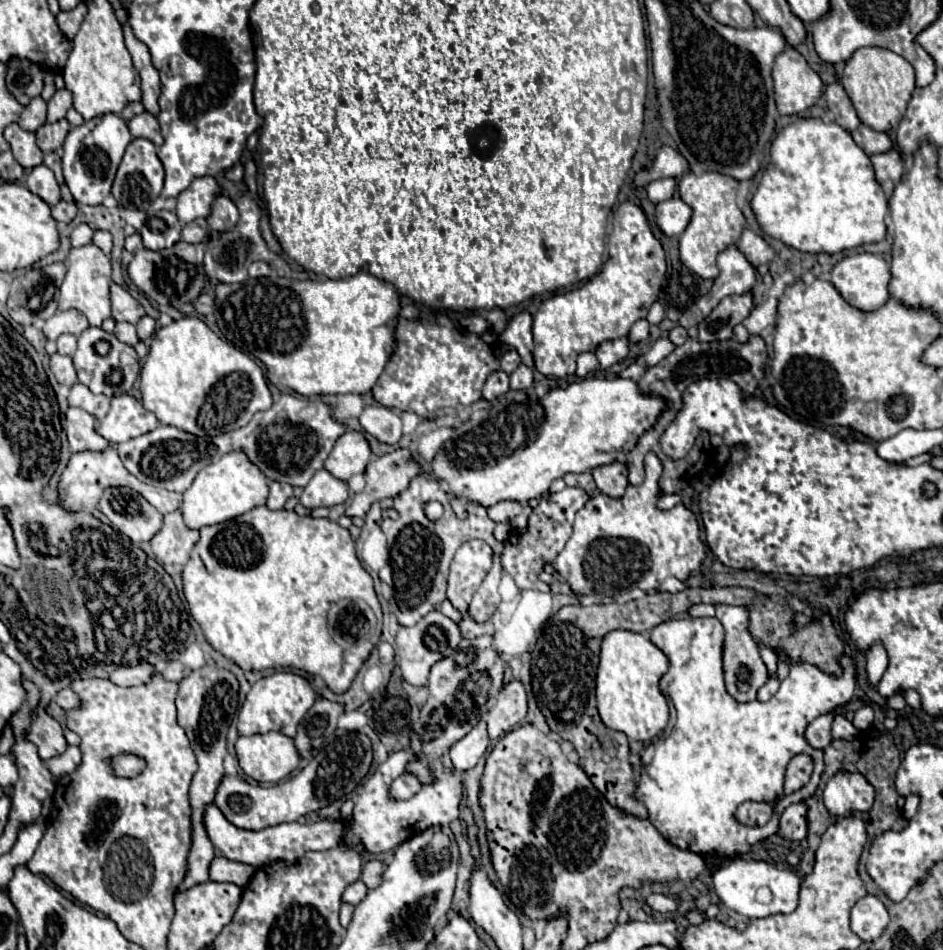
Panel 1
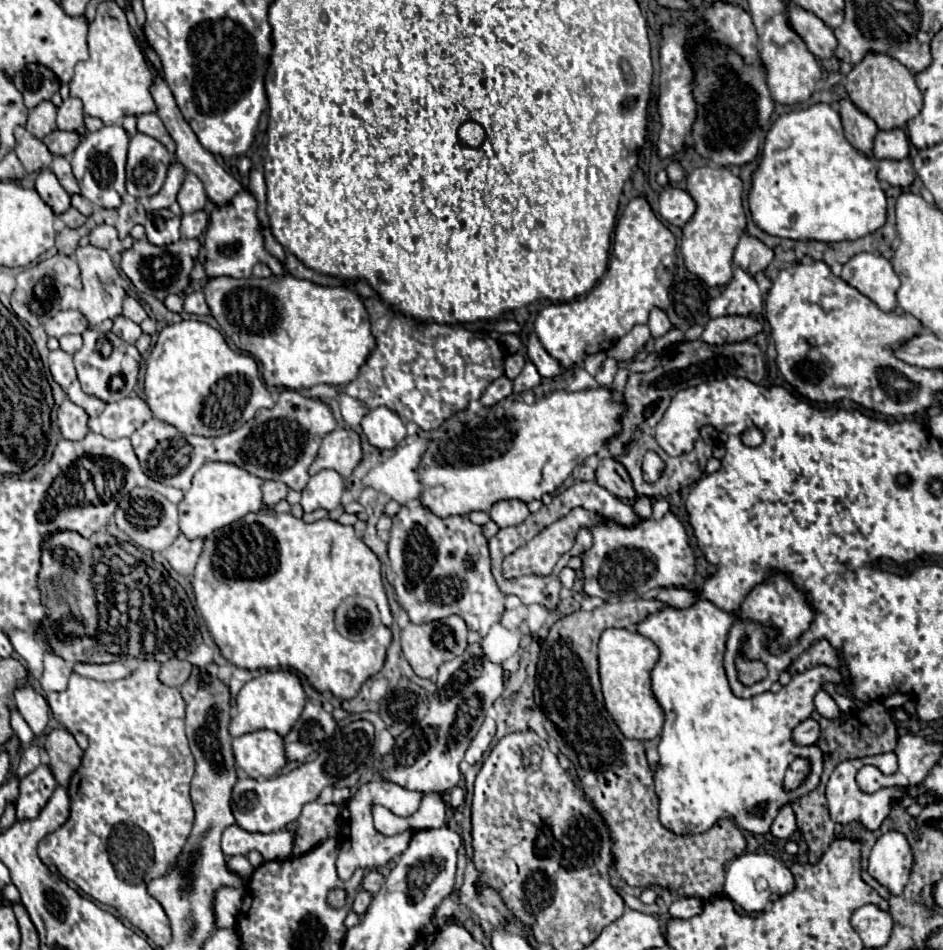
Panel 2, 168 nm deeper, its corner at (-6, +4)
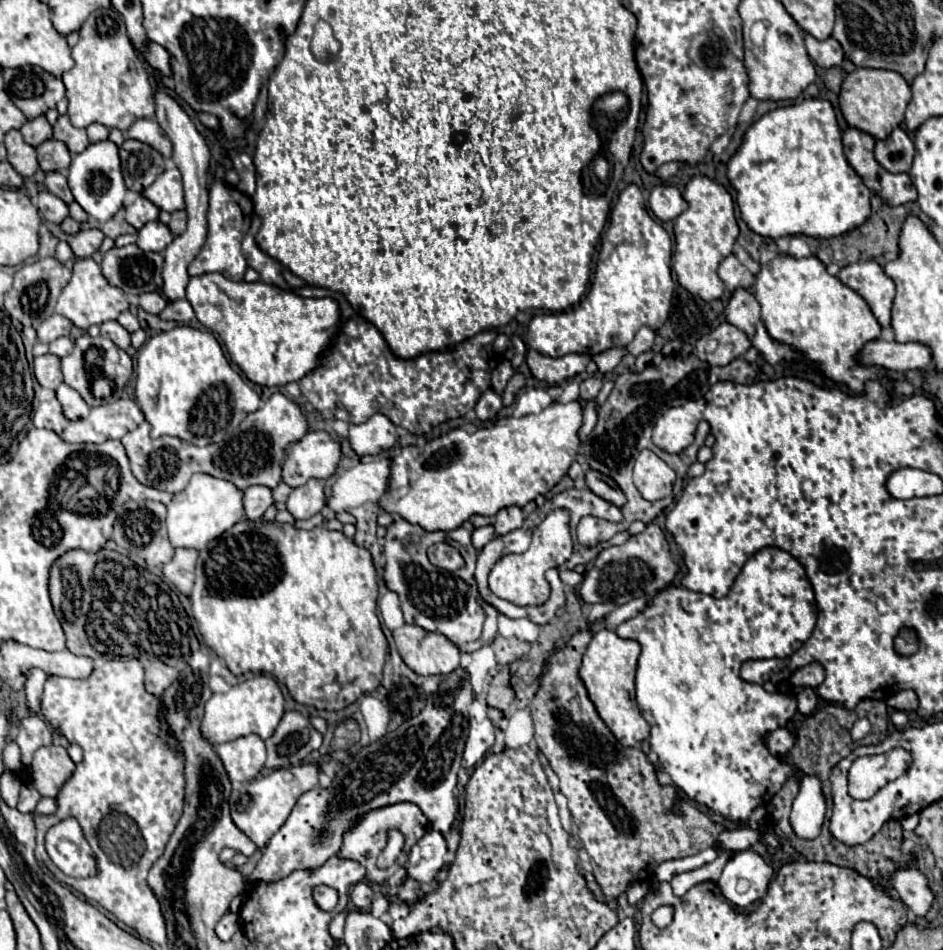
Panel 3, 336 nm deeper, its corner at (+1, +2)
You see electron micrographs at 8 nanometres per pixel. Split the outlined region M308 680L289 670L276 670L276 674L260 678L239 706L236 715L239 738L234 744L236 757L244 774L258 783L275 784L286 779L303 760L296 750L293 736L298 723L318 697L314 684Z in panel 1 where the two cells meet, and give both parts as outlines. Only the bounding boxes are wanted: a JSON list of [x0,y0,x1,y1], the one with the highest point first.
[[237,670,318,738],[234,732,303,783]]

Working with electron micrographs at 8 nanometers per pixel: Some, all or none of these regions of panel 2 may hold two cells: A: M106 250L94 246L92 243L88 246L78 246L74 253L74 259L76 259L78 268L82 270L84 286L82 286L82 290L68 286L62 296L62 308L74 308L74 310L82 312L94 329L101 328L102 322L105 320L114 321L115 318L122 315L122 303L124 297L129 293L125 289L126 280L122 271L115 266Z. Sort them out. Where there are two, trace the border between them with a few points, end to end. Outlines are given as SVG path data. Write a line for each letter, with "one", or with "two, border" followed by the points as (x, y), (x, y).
A: one

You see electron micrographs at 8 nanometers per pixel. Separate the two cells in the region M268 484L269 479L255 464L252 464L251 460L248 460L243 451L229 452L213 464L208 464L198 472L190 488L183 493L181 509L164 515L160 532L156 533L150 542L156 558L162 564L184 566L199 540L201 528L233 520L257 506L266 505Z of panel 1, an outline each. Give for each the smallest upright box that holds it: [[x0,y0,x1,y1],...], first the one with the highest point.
[[181,451,269,530],[150,509,199,566]]

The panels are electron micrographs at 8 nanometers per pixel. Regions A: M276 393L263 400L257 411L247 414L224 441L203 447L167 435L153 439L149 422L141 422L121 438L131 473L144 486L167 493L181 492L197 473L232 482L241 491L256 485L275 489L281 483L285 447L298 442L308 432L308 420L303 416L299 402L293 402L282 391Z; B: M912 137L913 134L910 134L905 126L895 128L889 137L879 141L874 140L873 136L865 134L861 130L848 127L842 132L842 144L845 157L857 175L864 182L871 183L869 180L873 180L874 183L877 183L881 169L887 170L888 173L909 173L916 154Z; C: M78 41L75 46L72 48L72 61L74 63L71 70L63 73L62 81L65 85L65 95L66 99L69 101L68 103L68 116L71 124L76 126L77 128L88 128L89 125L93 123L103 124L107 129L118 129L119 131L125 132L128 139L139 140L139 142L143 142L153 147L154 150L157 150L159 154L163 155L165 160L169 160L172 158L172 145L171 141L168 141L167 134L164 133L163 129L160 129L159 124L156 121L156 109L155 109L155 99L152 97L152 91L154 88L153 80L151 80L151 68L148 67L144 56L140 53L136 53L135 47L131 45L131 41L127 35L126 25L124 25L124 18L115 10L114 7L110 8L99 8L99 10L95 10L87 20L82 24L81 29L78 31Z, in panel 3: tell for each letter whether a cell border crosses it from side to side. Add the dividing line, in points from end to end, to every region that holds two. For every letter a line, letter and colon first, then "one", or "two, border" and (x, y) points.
A: one
B: two, border (876, 141), (874, 143), (873, 156), (882, 168)
C: two, border (155, 119), (141, 117), (127, 129), (126, 133)

